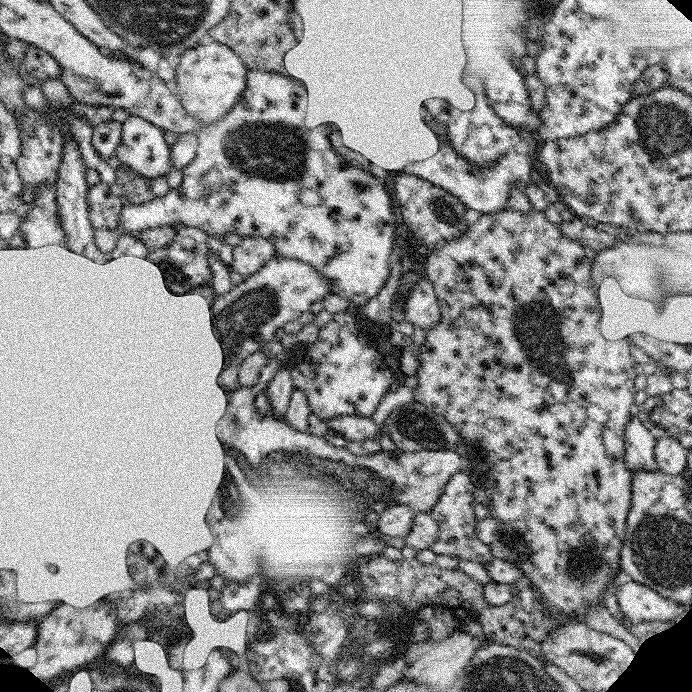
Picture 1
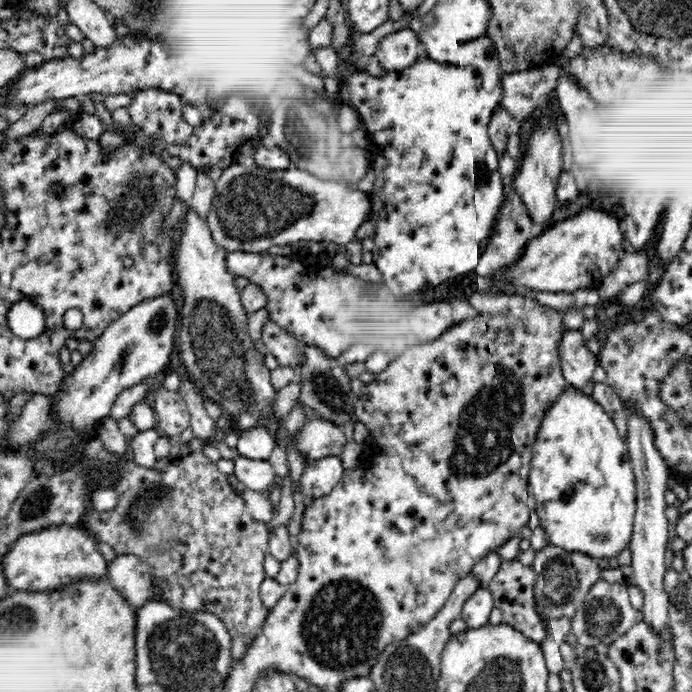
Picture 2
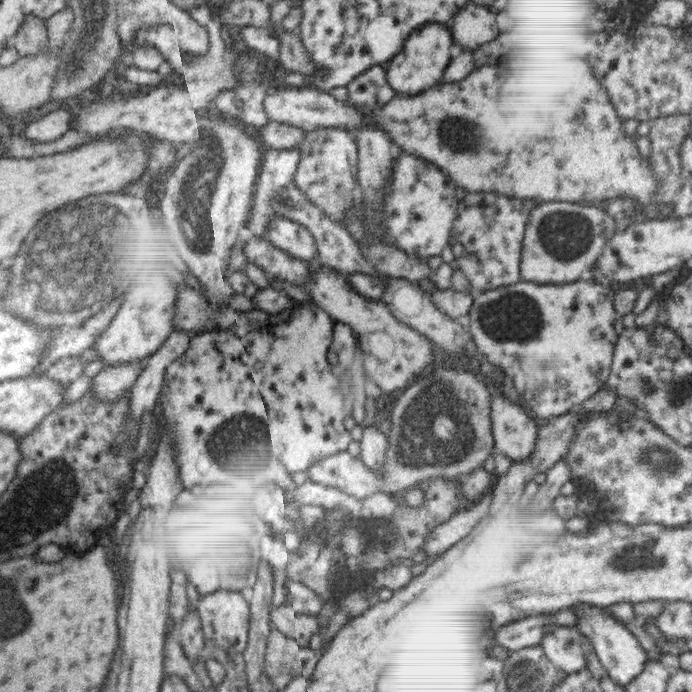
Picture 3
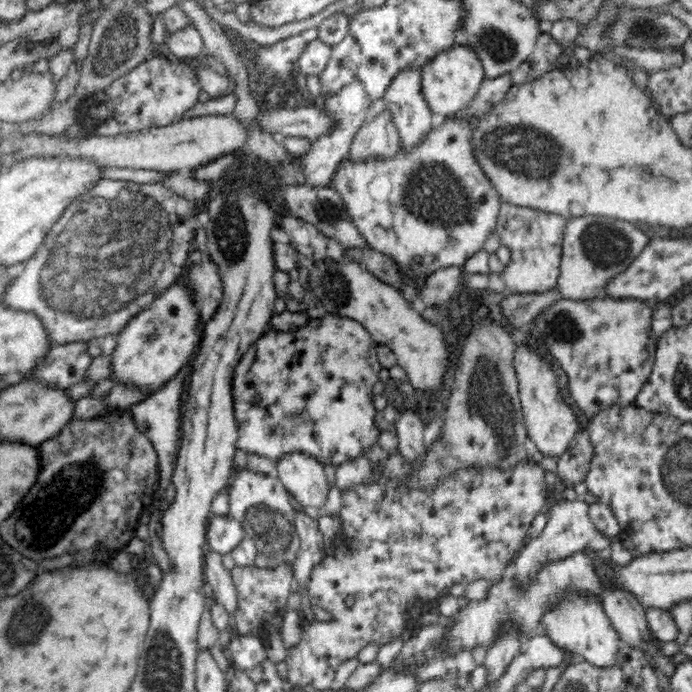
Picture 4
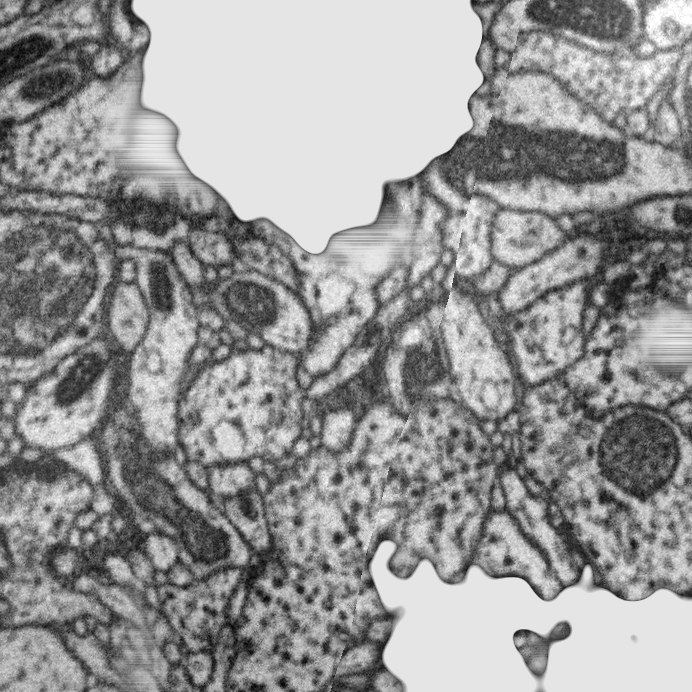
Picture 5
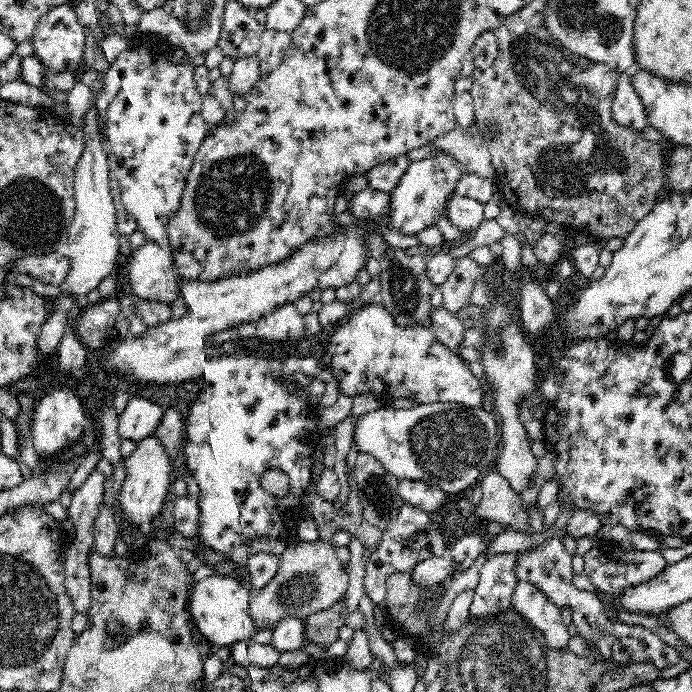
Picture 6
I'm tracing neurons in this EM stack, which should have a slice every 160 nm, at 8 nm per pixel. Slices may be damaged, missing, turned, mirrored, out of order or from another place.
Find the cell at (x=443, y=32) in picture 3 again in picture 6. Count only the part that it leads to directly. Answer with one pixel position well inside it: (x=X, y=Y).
(x=223, y=607)

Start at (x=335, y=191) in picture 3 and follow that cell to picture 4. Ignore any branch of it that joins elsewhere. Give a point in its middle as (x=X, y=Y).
(x=380, y=139)

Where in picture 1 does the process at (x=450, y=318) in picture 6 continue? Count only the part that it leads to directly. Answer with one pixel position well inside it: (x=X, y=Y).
(x=353, y=427)

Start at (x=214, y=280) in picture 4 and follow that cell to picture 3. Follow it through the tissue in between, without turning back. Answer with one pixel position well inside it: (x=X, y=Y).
(x=192, y=313)

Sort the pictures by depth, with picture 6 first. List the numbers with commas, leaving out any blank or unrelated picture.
6, 2, 1, 5, 4, 3

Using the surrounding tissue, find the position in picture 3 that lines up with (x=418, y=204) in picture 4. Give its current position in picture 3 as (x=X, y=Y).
(x=375, y=191)

